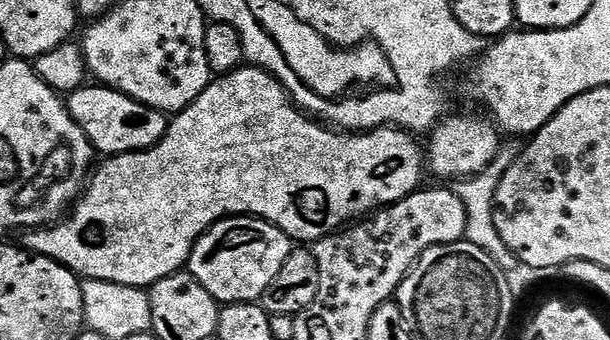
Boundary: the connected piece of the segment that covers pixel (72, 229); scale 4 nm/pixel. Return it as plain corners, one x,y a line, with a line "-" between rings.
242,67
233,73
226,73
210,80
209,86
201,92
199,99
192,101
186,109
181,110
170,120
165,138
157,145
138,153
121,153
118,157
102,160
102,165
100,162
92,170
81,196
77,198
68,216
48,227
26,232
23,245
30,253
49,257
60,265
66,265
72,273
76,273
82,279
123,283
127,287
145,289
167,275
182,272
188,266
189,256
197,240
215,222
223,220
224,217
240,217
242,215
259,217
261,220
270,221
275,227
282,229
294,242
312,243
321,237
346,228
350,223
356,222
386,205
393,205
396,201
410,197
423,185
421,168
424,167
425,161
421,158
421,149
417,146
417,141
418,138
408,129
396,127
382,127
361,132
338,131
336,128
326,127
320,120
314,119
308,113
298,109
289,92
279,83
279,79
272,77
267,70

